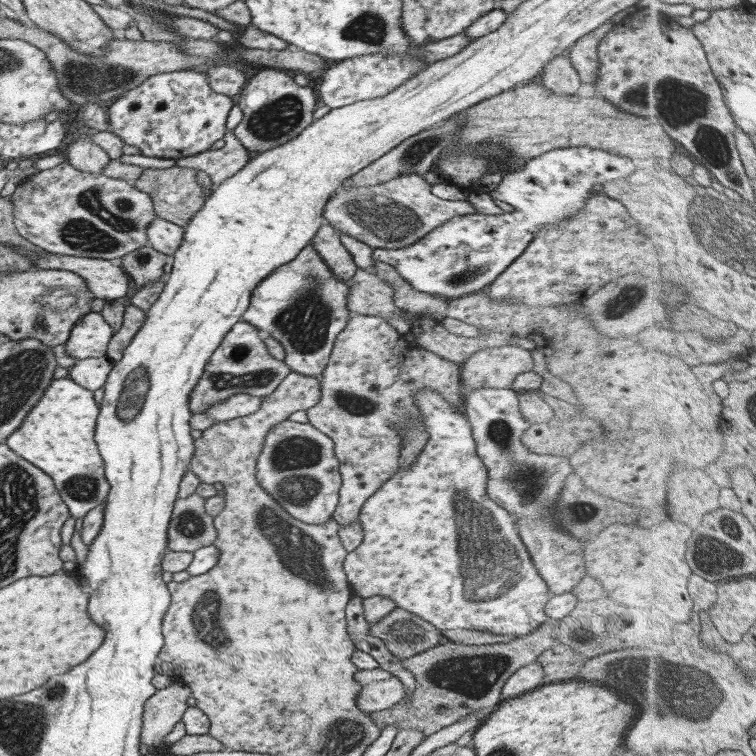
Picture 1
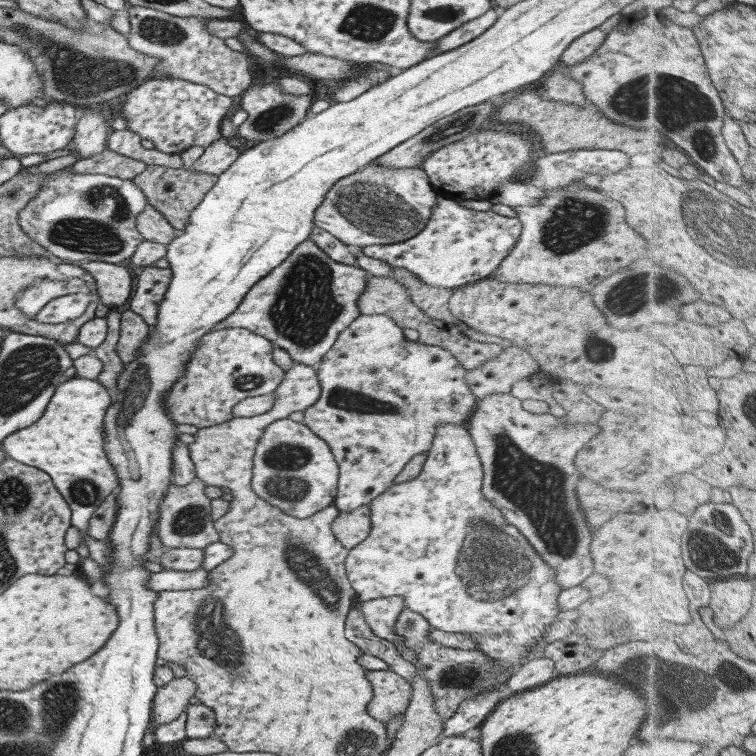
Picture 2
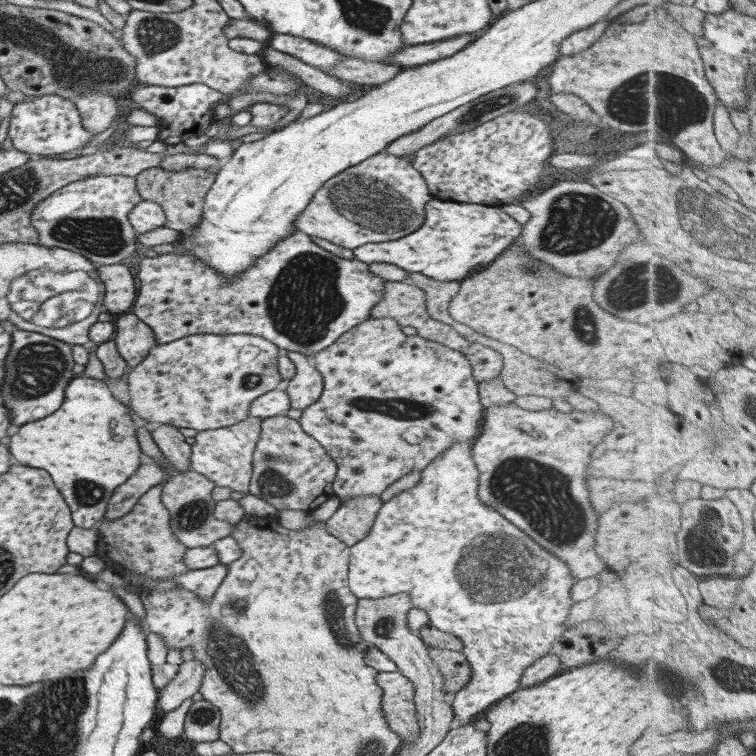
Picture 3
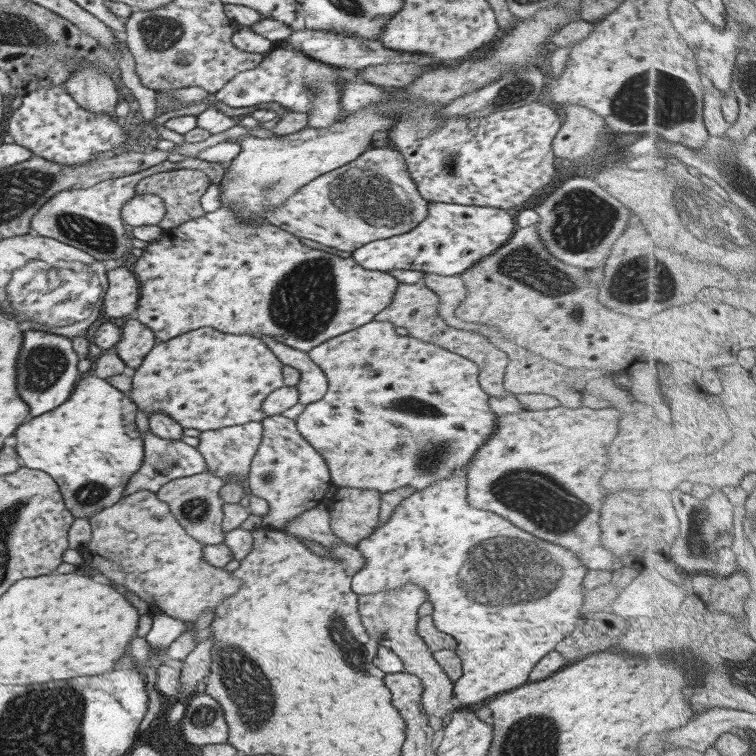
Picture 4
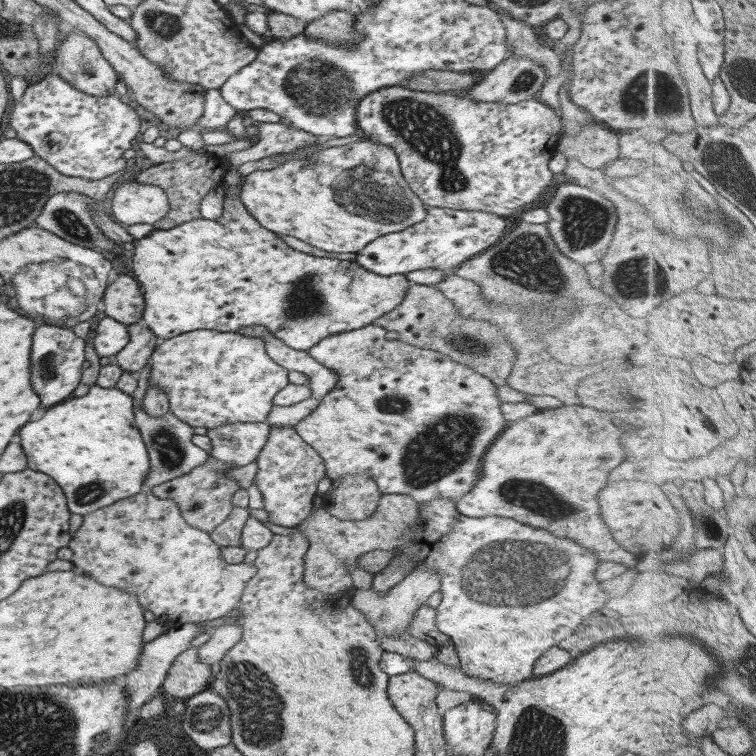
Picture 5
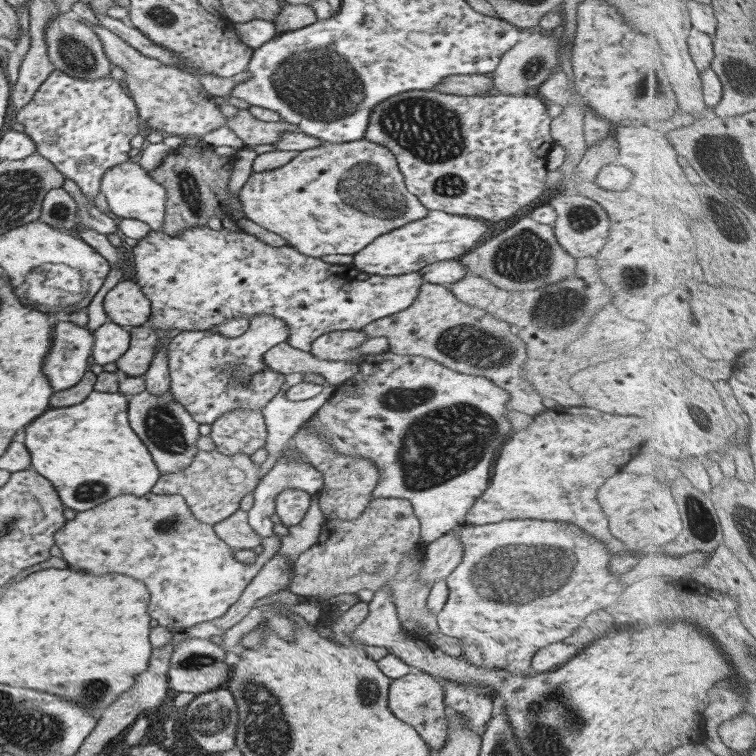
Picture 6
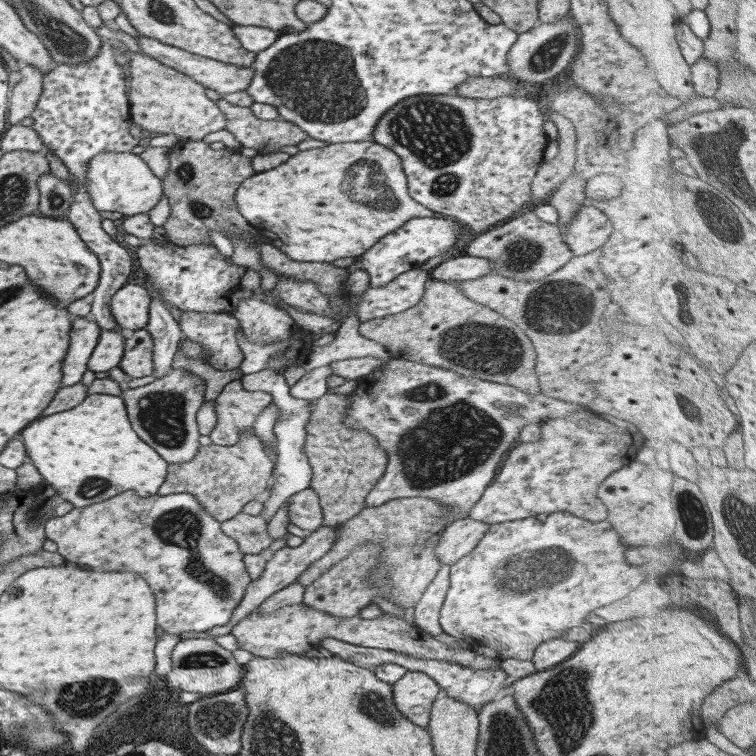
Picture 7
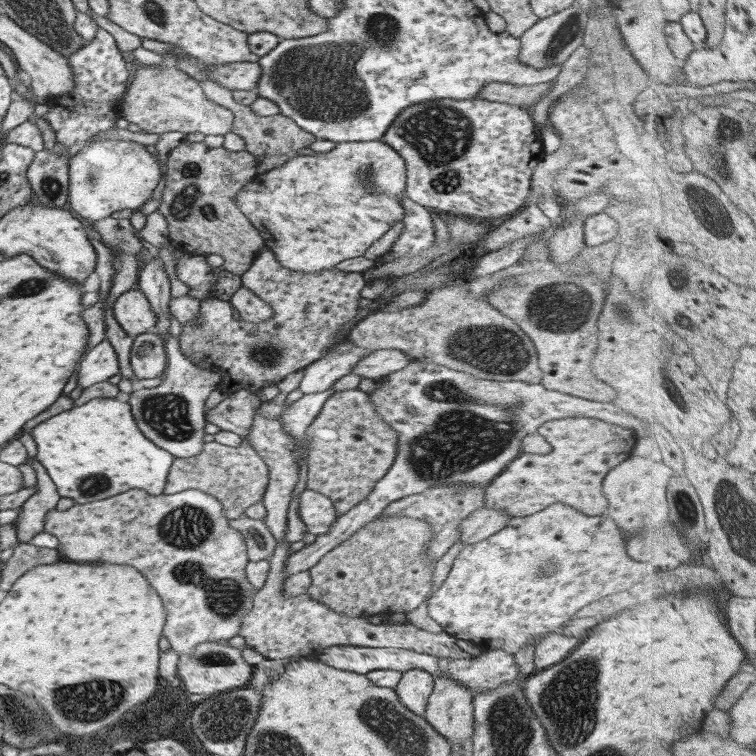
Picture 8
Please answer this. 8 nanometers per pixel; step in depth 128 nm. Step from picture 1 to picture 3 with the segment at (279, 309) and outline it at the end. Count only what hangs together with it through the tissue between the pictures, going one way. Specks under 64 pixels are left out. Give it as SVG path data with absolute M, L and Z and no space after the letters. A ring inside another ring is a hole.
M293 231L275 241L271 249L261 253L239 277L227 281L213 267L199 257L181 251L157 253L155 257L142 257L138 264L137 296L129 312L151 327L158 343L179 338L211 333L217 335L247 334L272 342L281 352L295 352L310 358L319 350L330 346L349 328L369 319L370 311L383 296L382 277L369 271L367 264L358 260L342 259L319 248L301 231Z

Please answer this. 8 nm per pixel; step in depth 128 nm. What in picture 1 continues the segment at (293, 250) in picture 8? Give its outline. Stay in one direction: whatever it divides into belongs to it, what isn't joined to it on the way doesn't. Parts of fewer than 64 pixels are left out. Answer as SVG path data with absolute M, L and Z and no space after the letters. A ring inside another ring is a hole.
M407 173L379 185L353 188L346 179L323 207L323 223L336 232L374 248L395 249L415 243L452 216L475 214L475 208L464 200L443 200L431 194L430 184L422 174Z

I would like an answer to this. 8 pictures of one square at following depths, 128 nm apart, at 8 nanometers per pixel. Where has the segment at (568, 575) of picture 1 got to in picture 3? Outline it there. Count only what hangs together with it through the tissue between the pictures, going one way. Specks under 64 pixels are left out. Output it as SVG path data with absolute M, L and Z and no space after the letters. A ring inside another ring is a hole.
M510 403L506 406L485 408L481 418L481 430L470 444L471 458L478 473L477 498L494 508L539 547L563 559L569 575L575 581L598 575L606 569L605 563L593 549L598 516L589 504L585 480L591 450L613 428L613 422L607 418L609 416L601 412L572 411L563 414L553 409L527 412Z

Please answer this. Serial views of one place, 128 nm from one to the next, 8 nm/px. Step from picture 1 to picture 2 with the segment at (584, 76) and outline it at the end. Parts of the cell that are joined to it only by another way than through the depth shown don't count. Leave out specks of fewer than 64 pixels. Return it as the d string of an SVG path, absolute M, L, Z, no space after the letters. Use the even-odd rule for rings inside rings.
M620 13L610 16L603 24L597 28L591 29L589 32L583 33L581 36L575 37L567 48L563 49L560 54L560 60L565 65L575 65L583 59L587 59L591 53L597 50L597 47L603 42L607 33L615 27L623 16Z

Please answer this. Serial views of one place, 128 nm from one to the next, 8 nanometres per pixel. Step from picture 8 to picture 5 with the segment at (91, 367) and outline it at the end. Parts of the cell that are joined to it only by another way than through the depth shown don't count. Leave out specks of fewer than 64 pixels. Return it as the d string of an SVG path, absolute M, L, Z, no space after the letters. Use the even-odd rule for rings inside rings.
M105 316L98 319L95 337L92 341L92 348L97 354L97 358L112 359L127 345L127 341L128 332L125 325Z

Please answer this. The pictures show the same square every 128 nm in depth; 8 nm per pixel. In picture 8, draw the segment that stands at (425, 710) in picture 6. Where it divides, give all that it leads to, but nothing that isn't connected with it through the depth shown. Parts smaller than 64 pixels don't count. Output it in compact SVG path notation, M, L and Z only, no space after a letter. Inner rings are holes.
M412 668L402 672L401 678L394 686L399 702L409 711L424 716L426 702L433 688L431 673L423 669Z

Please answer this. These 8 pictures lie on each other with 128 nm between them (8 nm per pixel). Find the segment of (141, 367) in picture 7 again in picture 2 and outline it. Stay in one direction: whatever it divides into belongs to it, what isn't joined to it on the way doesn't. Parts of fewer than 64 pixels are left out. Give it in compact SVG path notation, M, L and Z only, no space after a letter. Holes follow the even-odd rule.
M131 310L122 311L119 321L118 341L115 353L123 364L131 363L136 358L138 349L149 335L149 326Z

